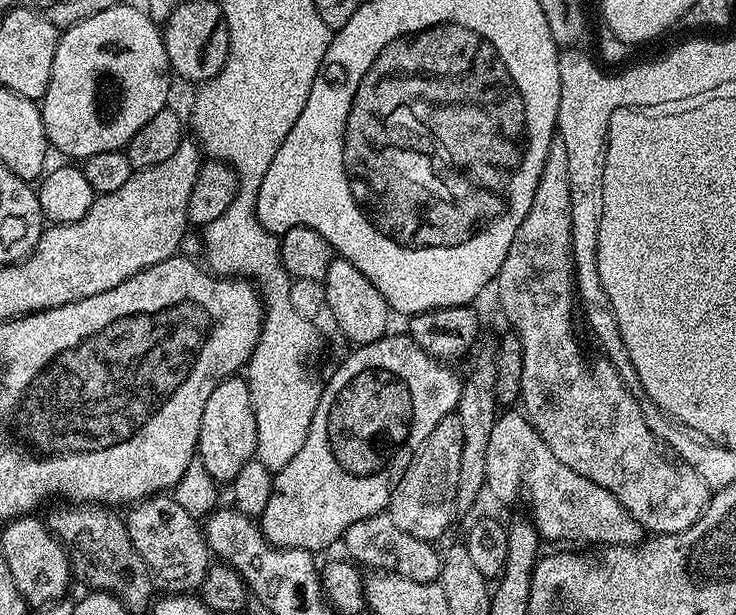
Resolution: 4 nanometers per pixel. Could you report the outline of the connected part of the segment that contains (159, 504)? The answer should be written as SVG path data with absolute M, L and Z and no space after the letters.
M157 494L138 500L127 509L126 523L134 550L142 554L152 572L152 579L168 594L192 594L206 578L210 553L204 541L204 529L171 495Z

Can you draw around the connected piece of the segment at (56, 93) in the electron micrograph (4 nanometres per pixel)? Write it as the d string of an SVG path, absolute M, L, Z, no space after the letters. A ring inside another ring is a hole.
M122 2L118 6L110 6L110 10L102 10L74 26L63 29L60 32L60 41L54 54L54 70L50 70L50 86L46 90L44 99L39 101L42 122L44 123L49 145L55 151L57 148L62 155L69 156L72 159L69 161L72 162L89 160L94 154L106 154L107 152L118 152L127 149L130 138L134 138L134 134L138 134L138 130L142 130L142 126L146 126L146 122L150 122L150 118L154 118L154 114L158 114L158 110L162 110L169 103L168 76L170 77L170 69L161 29L149 16L142 14L142 10L134 10L134 6L130 6L126 2Z

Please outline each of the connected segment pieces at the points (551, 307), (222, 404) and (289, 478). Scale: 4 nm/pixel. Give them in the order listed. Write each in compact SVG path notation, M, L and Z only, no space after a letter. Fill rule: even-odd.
M556 135L550 142L550 150L546 154L546 162L542 166L542 174L538 178L538 186L534 190L534 202L530 202L530 210L526 210L526 218L522 218L522 226L518 226L518 234L514 234L514 242L510 242L510 250L506 254L506 262L502 262L500 273L496 275L494 289L496 296L500 299L500 304L504 307L504 316L513 324L515 335L520 337L522 342L522 390L520 391L519 403L522 411L528 418L528 423L536 429L536 433L546 442L550 454L558 458L558 462L566 462L570 470L578 470L590 482L610 490L618 502L626 509L634 519L652 534L674 534L689 528L706 510L710 499L710 489L708 483L694 470L686 460L683 460L673 448L668 447L664 441L650 430L646 422L644 412L640 408L640 402L634 394L622 382L616 367L607 358L599 358L591 364L584 357L584 352L580 349L580 340L576 337L576 316L578 320L578 296L574 283L574 269L572 267L572 207L570 206L570 169L566 158L566 142L562 142L560 135Z
M243 375L227 376L214 394L206 401L206 410L202 410L202 422L198 430L196 450L201 462L205 464L211 478L217 482L230 482L253 460L258 446L258 430L254 406L250 398L250 386Z
M389 334L378 342L353 347L351 351L352 353L337 366L336 373L329 378L328 384L326 380L323 385L318 410L314 410L314 422L310 422L310 434L306 434L306 442L302 446L302 450L298 450L298 454L294 454L294 458L290 458L290 462L286 462L286 466L282 466L282 470L273 475L270 502L266 502L266 510L258 517L258 523L260 529L264 531L264 536L276 548L304 548L307 552L316 554L319 553L319 548L328 548L335 540L337 543L343 537L344 532L348 531L354 523L383 513L388 507L388 499L392 497L394 481L412 463L413 456L422 446L422 442L426 442L426 438L430 438L434 426L438 426L438 422L442 422L442 418L453 415L459 406L461 373L458 374L452 369L455 367L429 356L428 352L422 350L422 346L418 346L418 342L414 342L411 336Z

